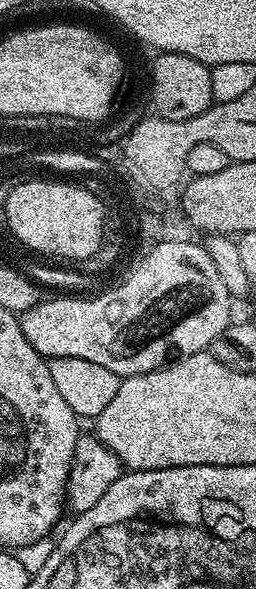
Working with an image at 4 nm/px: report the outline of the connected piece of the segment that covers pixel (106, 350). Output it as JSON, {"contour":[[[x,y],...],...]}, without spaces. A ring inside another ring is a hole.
{"contour":[[[165,244],[164,247],[157,248],[157,251],[153,252],[148,260],[145,260],[137,275],[128,276],[122,284],[115,284],[112,289],[101,290],[97,294],[98,296],[85,297],[77,296],[81,294],[57,294],[54,295],[57,296],[54,300],[41,299],[38,304],[31,306],[31,310],[20,313],[19,319],[23,330],[23,338],[27,338],[27,342],[31,342],[31,346],[35,346],[35,350],[46,358],[87,358],[87,362],[96,362],[98,366],[104,366],[107,370],[111,370],[117,376],[124,378],[154,372],[164,368],[174,358],[194,356],[197,352],[206,351],[219,337],[225,335],[225,328],[231,323],[231,316],[229,316],[231,297],[223,278],[215,268],[215,262],[212,261],[211,256],[205,257],[204,252],[200,252],[197,248],[189,247],[186,244]]]}

